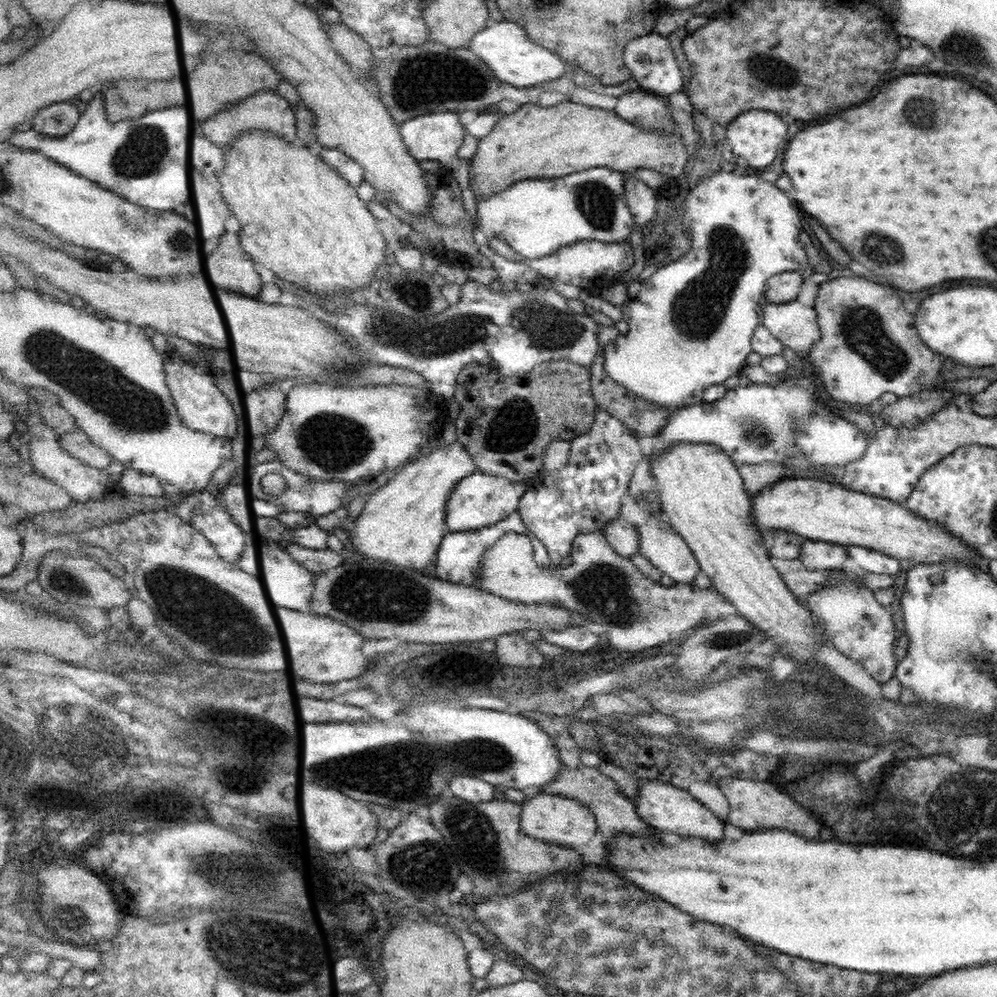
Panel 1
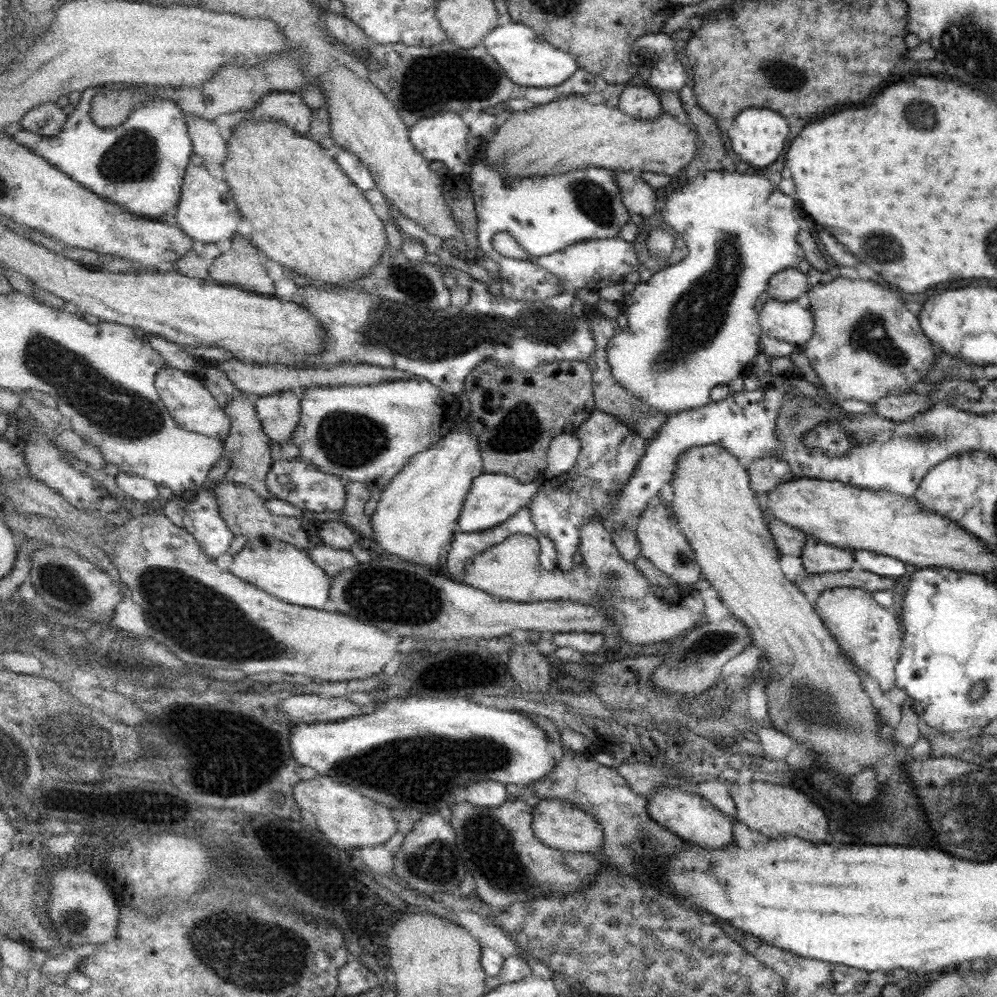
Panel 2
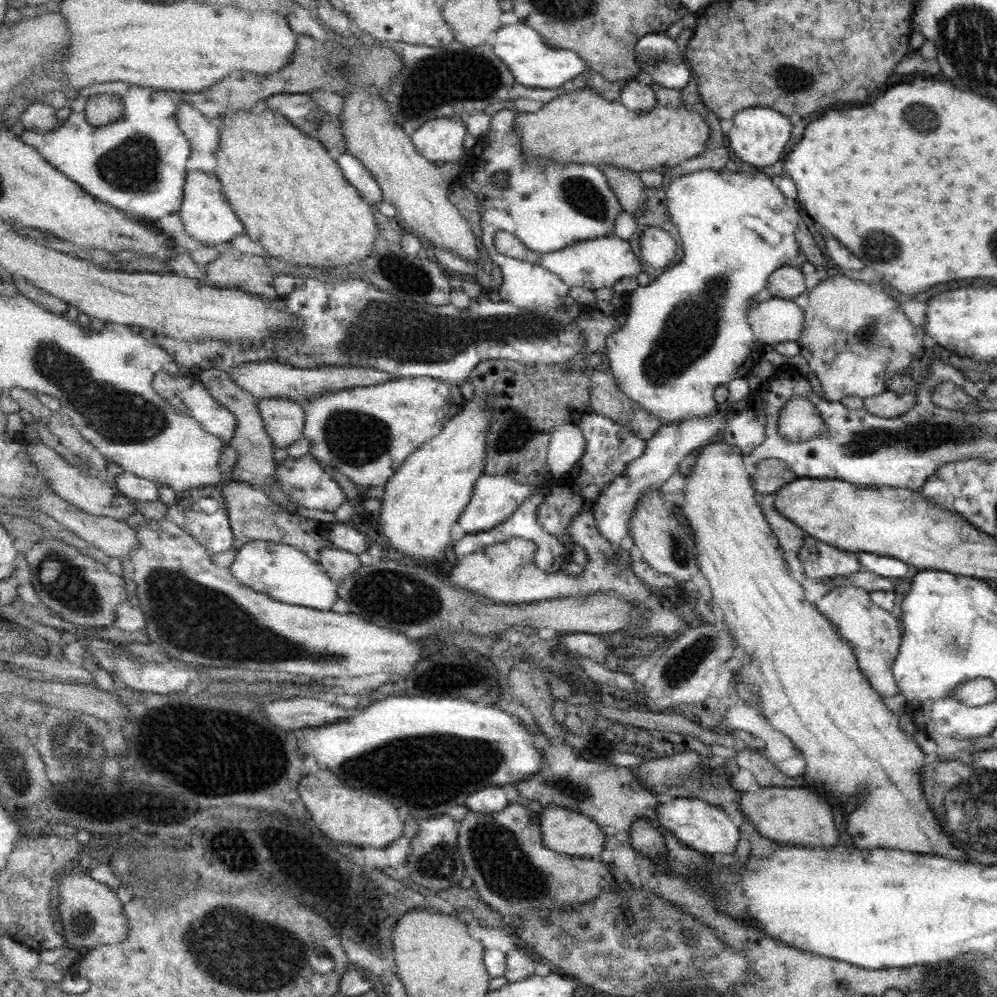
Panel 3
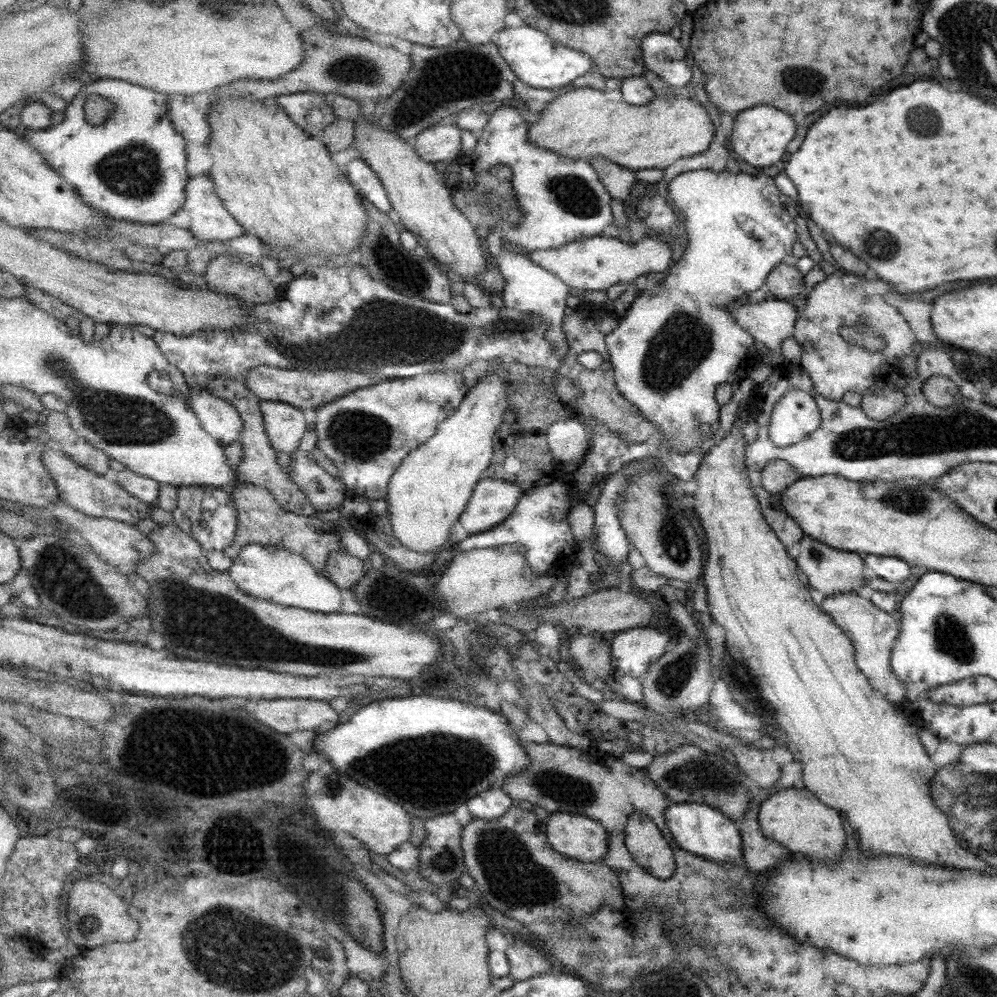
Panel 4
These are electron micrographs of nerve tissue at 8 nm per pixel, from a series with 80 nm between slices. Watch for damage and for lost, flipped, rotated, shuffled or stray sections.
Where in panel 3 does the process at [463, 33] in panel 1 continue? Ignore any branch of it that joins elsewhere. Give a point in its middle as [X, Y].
[473, 12]

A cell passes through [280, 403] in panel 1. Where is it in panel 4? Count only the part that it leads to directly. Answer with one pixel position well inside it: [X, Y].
[287, 426]

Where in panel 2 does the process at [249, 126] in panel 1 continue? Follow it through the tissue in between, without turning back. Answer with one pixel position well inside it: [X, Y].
[291, 109]

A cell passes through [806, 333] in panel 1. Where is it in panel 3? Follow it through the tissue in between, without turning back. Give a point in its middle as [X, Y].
[779, 321]

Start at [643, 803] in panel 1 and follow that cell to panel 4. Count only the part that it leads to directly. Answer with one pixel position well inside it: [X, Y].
[702, 830]

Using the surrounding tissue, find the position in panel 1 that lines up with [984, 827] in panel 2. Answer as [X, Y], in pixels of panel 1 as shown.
[982, 827]

